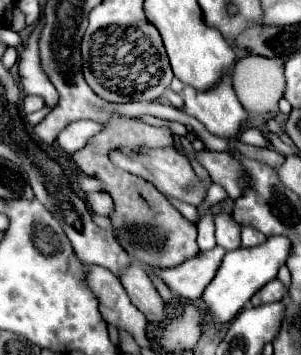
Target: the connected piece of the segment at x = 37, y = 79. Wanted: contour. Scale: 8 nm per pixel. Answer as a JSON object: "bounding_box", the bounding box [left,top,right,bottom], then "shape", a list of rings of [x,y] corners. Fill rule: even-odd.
{"bounding_box":[18,16,57,106],"shape":[[[43,16],[39,20],[39,24],[35,26],[35,30],[31,32],[27,46],[19,48],[18,70],[22,80],[20,85],[26,95],[43,96],[47,106],[55,106],[57,104],[57,90],[39,64],[37,40],[39,40],[41,26],[43,26]]]}

